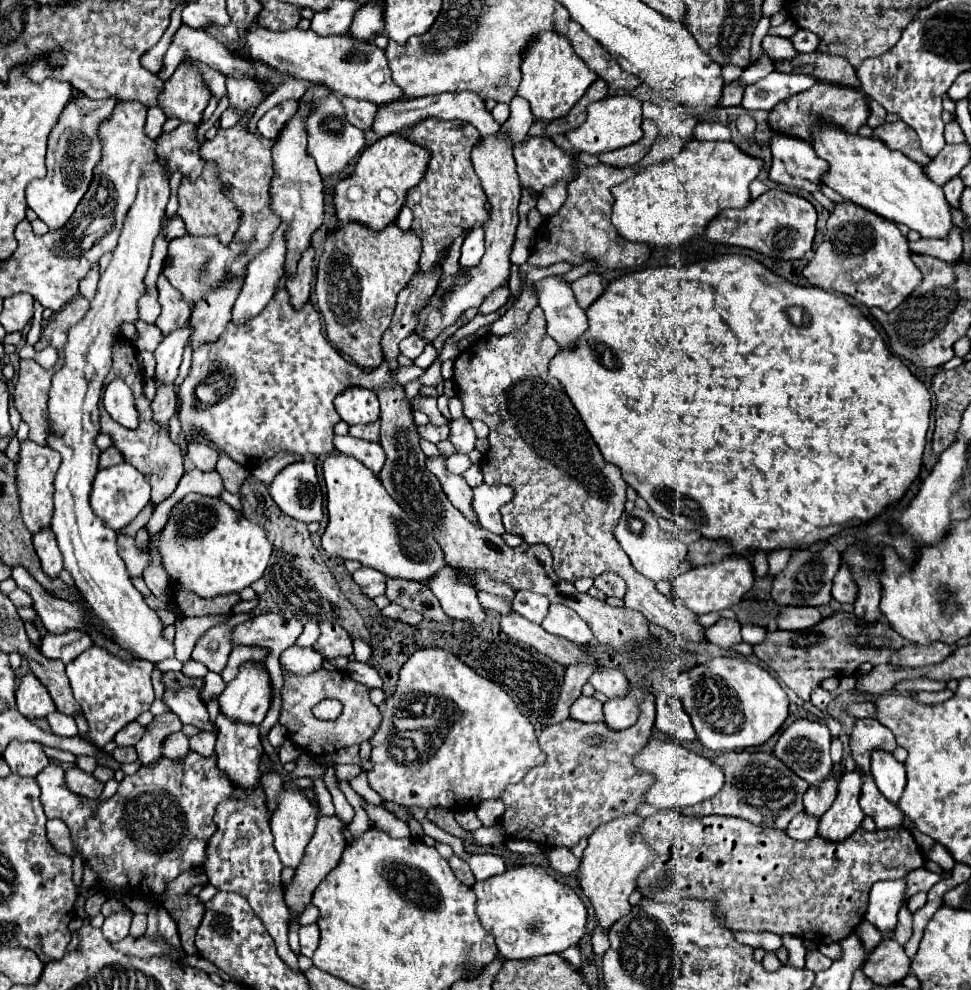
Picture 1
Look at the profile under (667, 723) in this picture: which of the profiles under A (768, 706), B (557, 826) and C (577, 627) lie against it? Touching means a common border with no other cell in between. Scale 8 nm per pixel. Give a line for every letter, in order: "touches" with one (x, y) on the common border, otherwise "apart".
A: touches (686, 713)
B: touches (655, 709)
C: apart

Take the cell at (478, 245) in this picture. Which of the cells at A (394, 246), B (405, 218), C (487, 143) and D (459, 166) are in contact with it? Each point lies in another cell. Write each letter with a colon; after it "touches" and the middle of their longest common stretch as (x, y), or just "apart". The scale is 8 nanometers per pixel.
A: apart
B: apart
C: touches (482, 254)
D: touches (473, 227)

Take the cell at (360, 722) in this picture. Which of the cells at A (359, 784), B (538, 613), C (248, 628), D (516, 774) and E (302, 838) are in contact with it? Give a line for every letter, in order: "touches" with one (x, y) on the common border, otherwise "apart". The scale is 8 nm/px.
A: apart
B: apart
C: touches (281, 696)
D: touches (380, 723)
E: apart

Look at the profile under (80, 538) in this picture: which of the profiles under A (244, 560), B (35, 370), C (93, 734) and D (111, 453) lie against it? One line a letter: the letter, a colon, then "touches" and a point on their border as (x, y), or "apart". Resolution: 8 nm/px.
A: touches (121, 557)
B: touches (47, 407)
C: touches (145, 660)
D: touches (98, 460)

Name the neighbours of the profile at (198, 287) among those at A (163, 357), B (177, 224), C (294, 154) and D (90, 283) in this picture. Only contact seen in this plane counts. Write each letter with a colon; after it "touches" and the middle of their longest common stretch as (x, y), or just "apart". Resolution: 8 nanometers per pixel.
A: apart
B: touches (178, 237)
C: touches (270, 184)
D: apart

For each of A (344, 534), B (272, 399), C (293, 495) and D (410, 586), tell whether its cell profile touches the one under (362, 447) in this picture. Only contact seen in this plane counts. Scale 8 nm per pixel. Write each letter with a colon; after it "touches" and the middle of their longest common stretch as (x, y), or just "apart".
A: touches (358, 461)
B: touches (333, 443)
C: apart
D: apart

